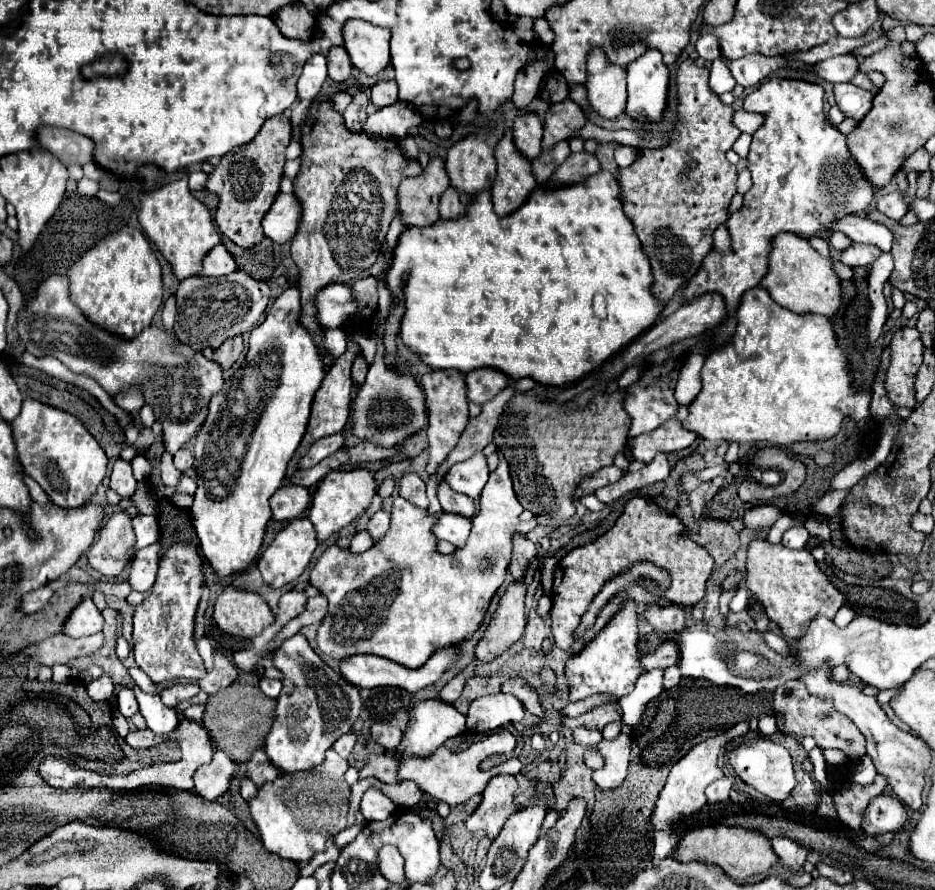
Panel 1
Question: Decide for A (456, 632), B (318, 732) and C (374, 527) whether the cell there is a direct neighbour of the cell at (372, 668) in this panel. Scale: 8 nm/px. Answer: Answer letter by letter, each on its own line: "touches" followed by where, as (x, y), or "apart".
A: touches (398, 662)
B: touches (349, 682)
C: apart

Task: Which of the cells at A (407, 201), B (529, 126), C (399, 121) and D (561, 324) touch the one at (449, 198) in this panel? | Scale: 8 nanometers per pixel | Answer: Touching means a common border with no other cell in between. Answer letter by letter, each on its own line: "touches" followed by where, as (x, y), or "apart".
A: touches (439, 202)
B: apart
C: apart
D: touches (461, 216)

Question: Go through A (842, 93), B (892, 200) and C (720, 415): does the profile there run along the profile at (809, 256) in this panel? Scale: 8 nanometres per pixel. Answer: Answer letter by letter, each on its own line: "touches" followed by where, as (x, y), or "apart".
A: apart
B: apart
C: touches (792, 309)

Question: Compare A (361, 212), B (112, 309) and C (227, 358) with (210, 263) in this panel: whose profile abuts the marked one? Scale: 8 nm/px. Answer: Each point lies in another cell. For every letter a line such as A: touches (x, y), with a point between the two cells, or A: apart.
A: apart
B: apart
C: apart

